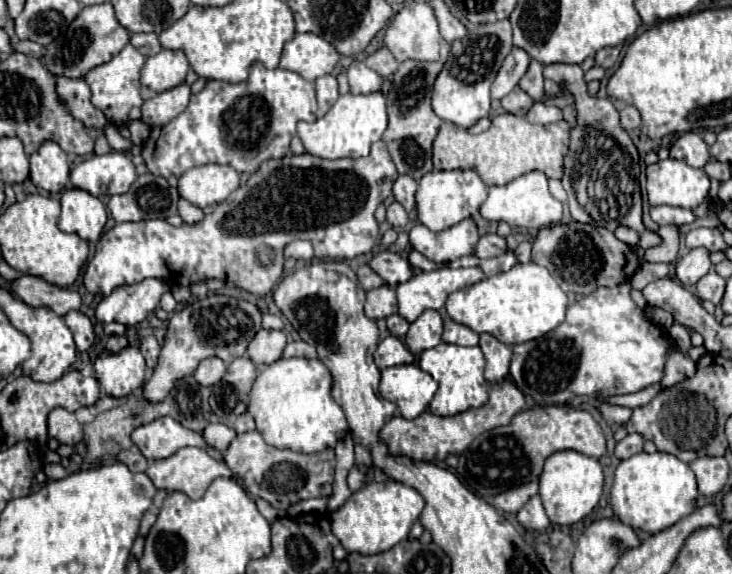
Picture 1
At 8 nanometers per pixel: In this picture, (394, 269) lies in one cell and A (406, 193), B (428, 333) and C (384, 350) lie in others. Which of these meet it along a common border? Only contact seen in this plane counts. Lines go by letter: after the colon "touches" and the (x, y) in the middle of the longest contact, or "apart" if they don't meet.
A: apart
B: apart
C: apart

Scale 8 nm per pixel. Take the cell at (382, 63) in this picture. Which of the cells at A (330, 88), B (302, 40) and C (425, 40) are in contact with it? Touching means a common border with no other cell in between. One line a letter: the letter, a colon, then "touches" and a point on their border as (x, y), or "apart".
A: apart
B: apart
C: touches (390, 52)

